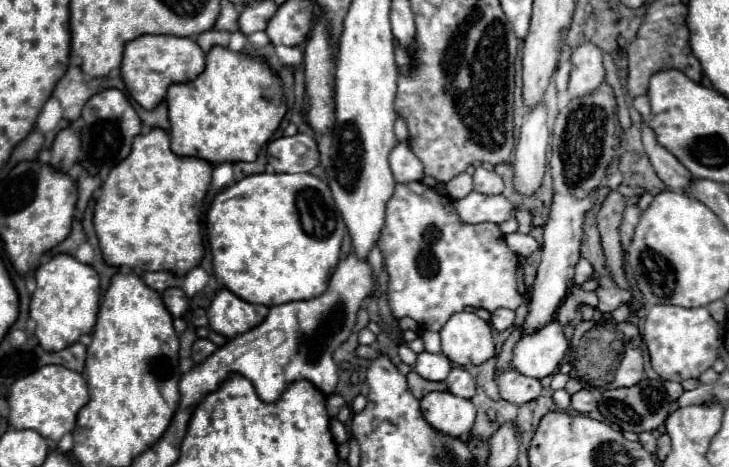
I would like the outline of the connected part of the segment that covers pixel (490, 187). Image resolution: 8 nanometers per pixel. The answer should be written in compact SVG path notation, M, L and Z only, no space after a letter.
M480 166L474 172L474 190L480 194L502 194L504 182L494 170L484 170Z

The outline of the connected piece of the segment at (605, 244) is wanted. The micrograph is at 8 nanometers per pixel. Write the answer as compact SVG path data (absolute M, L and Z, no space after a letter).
M610 192L596 214L606 264L614 282L620 288L628 286L624 270L622 270L622 246L620 246L620 234L618 234L624 208L626 208L626 198L620 192Z

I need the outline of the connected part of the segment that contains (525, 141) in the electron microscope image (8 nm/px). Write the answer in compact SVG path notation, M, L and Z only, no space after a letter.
M536 104L524 116L520 140L514 156L514 184L518 192L532 194L546 172L546 150L550 140L546 104Z

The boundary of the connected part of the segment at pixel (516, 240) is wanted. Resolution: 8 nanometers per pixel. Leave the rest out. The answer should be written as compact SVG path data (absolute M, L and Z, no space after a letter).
M518 232L516 234L508 234L506 236L506 244L520 258L528 258L536 248L540 248L538 244L534 244L532 236L524 236L524 234L518 234Z

